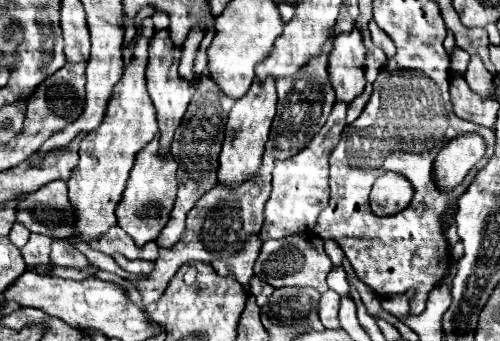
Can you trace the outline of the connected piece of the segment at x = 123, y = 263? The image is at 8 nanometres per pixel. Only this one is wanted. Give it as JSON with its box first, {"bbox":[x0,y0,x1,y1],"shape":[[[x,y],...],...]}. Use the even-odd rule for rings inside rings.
{"bbox":[114,256,152,276],"shape":[[[114,256],[114,260],[120,264],[120,268],[124,268],[126,272],[130,274],[136,274],[136,276],[142,276],[142,274],[148,274],[152,270],[152,264],[150,260],[128,260],[124,256]]]}

